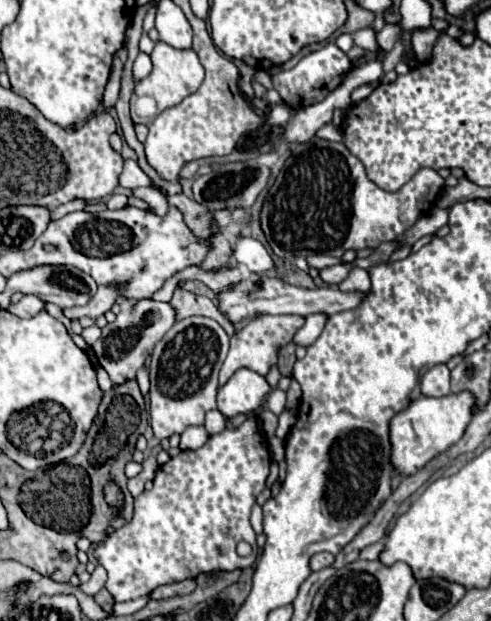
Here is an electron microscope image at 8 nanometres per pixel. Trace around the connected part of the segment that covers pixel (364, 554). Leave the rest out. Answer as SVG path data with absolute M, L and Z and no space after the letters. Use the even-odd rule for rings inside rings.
M382 541L372 543L372 545L368 545L366 549L362 549L362 551L360 551L360 559L374 561L374 559L378 559L378 555L380 555L380 551L382 551L382 549L384 549L384 543L382 543Z

